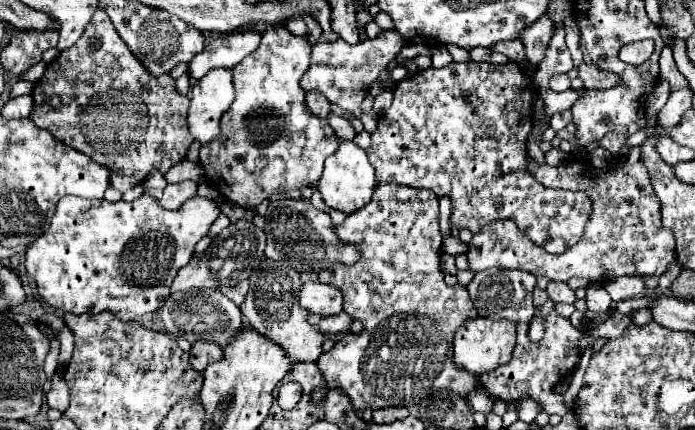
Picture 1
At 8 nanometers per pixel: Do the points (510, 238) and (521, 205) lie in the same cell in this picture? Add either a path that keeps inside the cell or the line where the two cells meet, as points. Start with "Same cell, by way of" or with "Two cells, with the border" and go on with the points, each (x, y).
Two cells, with the border (474, 235), (480, 235), (484, 227), (496, 223), (497, 220), (509, 219), (517, 225), (518, 231), (522, 235), (528, 236), (538, 247), (548, 252)

